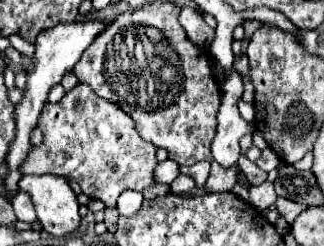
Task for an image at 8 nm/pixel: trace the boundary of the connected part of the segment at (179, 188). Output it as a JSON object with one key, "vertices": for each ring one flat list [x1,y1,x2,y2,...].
{"vertices":[[177,176,171,184,169,184,173,194,187,194,195,188,195,180,191,176]]}

